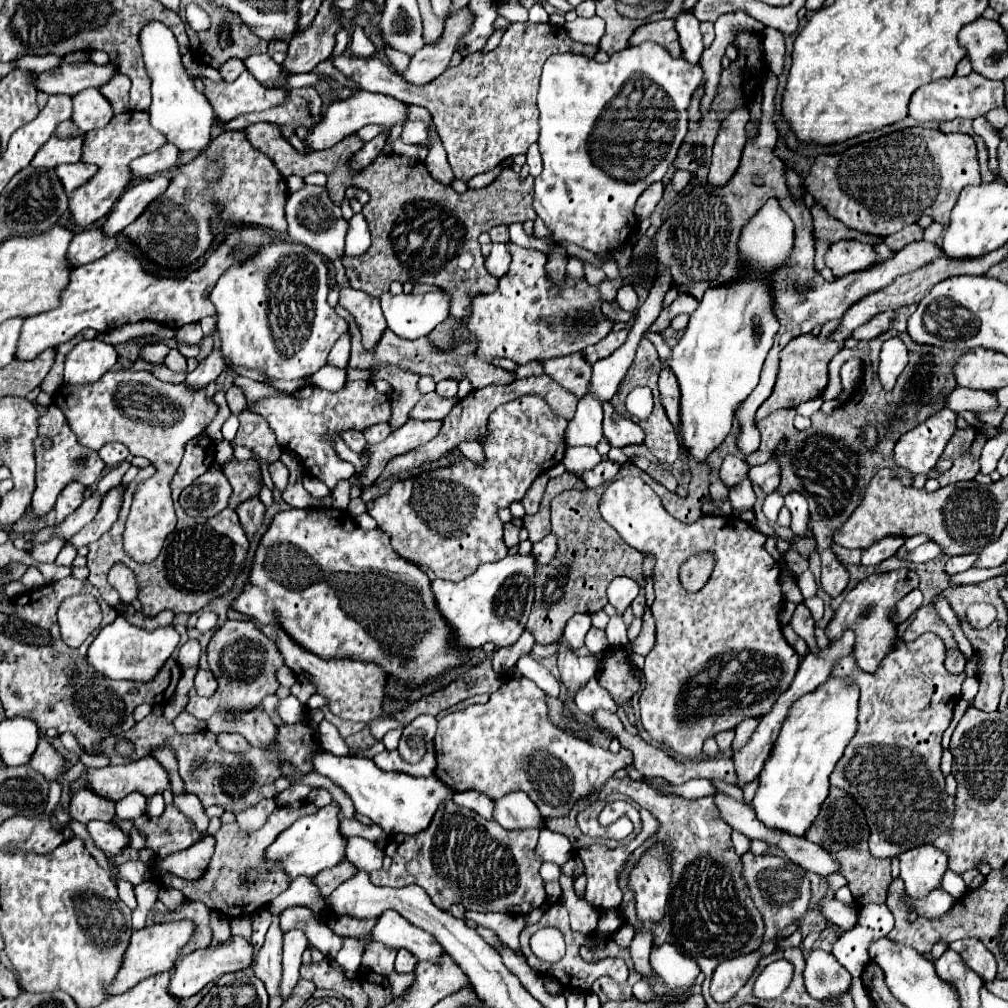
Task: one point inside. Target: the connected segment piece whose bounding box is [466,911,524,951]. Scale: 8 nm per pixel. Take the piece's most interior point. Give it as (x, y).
(507, 927)

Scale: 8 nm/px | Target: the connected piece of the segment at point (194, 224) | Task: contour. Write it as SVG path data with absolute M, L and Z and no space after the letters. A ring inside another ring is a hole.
M224 131L212 139L202 155L178 167L166 195L152 201L146 211L124 229L124 233L160 267L180 269L206 253L214 239L212 221L216 219L224 223L254 223L274 231L286 231L286 195L286 181L276 171L274 161L262 155L262 151L256 151L242 131ZM210 163L224 165L218 181L206 181L206 167Z

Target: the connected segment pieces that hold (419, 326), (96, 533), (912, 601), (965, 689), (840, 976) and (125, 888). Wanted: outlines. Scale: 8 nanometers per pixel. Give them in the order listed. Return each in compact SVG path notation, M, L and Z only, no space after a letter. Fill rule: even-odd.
M384 293L380 297L388 329L402 339L418 339L428 335L440 321L448 317L450 297L442 293L424 295L396 295Z
M120 481L116 487L108 489L102 495L102 507L98 509L98 515L82 531L78 531L78 535L74 535L74 539L70 539L70 543L76 549L82 545L90 545L90 543L98 541L114 525L114 521L118 519L120 507L122 507L124 493L126 493L126 487Z
M914 589L912 593L908 593L898 605L896 605L896 611L894 611L894 621L896 623L902 623L902 621L906 621L918 607L922 605L922 593L918 591L918 589Z
M974 677L964 679L964 685L962 685L962 699L972 701L976 693L978 693L978 679L974 679Z
M814 949L806 957L806 969L804 969L804 983L808 993L824 1001L832 995L840 995L848 991L852 975L836 961L832 953L826 953L822 949Z
M117 879L117 883L117 891L120 900L124 901L130 909L134 910L137 907L134 885L121 879Z

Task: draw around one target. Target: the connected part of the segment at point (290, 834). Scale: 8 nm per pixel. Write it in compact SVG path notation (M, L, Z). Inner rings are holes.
M330 803L318 813L298 819L290 829L286 829L266 851L268 859L284 861L284 871L296 879L296 875L314 877L324 869L338 865L346 857L346 837L340 833L340 805Z

